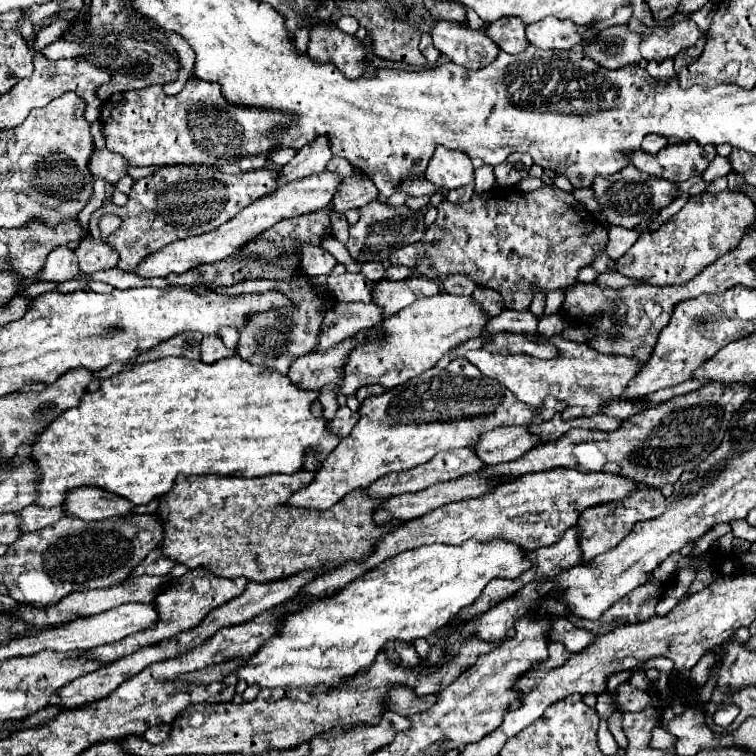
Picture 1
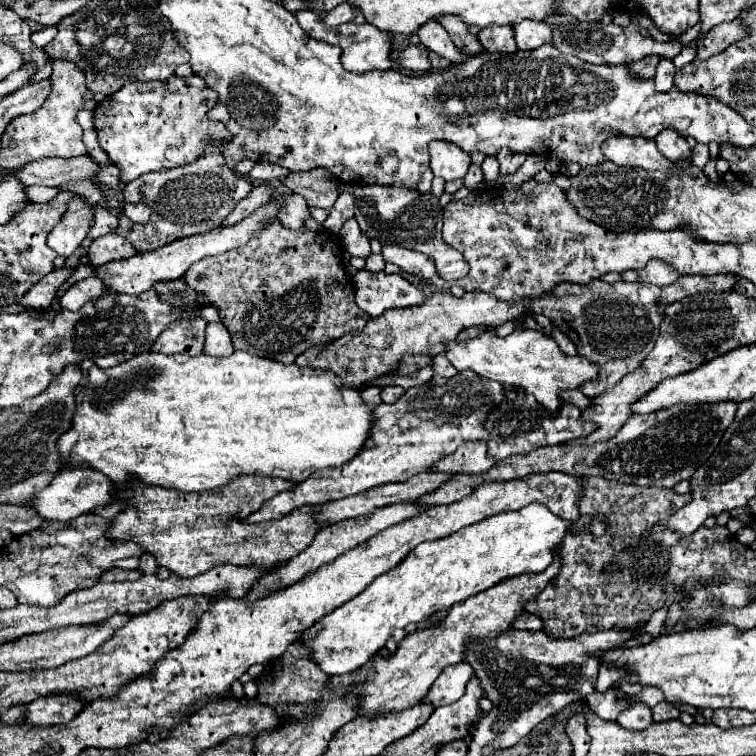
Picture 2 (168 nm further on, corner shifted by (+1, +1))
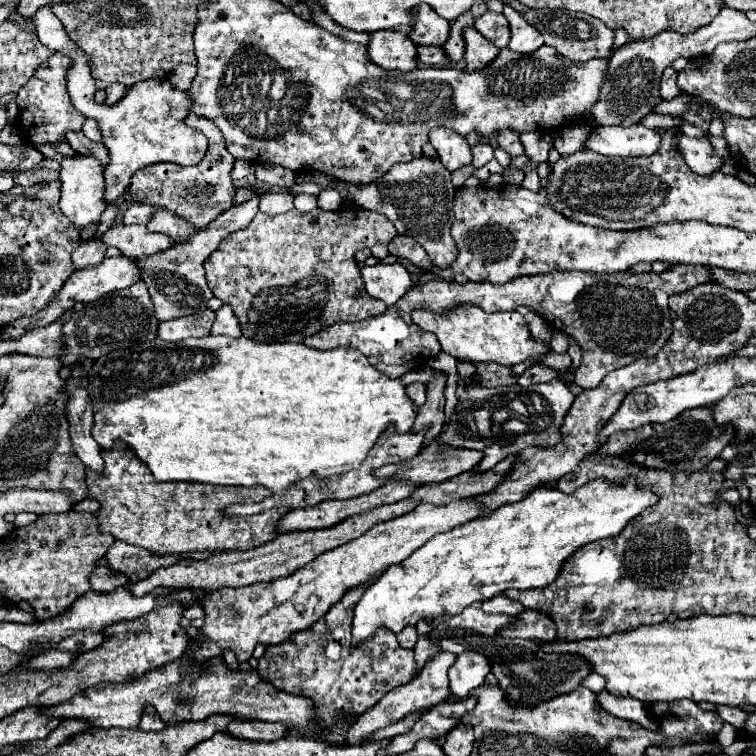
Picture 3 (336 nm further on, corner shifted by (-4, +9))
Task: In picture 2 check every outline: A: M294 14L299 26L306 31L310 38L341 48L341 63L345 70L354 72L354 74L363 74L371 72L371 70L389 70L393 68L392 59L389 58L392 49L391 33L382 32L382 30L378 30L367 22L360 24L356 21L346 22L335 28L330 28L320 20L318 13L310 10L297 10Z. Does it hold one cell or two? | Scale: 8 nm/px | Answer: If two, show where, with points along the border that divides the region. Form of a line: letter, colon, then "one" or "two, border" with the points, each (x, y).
A: one

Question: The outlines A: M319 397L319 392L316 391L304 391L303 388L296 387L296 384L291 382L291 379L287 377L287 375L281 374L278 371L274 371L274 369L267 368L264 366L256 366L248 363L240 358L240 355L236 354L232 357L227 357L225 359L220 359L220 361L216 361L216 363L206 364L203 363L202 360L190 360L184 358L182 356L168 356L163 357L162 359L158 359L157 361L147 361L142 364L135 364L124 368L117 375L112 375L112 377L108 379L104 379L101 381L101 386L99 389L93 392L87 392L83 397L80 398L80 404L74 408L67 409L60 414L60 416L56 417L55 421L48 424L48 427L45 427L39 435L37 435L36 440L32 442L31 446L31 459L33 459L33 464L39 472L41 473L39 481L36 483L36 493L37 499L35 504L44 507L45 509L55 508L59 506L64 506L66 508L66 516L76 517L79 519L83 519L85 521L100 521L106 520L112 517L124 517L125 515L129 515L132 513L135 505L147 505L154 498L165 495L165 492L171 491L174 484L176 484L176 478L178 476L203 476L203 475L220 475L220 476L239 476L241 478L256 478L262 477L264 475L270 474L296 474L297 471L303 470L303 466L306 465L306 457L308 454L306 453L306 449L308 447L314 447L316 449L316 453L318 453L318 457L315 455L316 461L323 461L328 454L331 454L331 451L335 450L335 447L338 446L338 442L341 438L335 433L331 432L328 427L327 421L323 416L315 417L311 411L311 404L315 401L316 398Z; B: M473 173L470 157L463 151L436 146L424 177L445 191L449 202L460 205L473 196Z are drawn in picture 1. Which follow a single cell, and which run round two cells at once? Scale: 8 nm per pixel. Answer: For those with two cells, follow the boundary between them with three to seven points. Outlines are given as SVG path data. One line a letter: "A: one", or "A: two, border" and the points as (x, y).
A: two, border (63, 505), (67, 493), (72, 488), (83, 485), (97, 486), (126, 498), (134, 505)
B: two, border (472, 184), (458, 187), (445, 191)

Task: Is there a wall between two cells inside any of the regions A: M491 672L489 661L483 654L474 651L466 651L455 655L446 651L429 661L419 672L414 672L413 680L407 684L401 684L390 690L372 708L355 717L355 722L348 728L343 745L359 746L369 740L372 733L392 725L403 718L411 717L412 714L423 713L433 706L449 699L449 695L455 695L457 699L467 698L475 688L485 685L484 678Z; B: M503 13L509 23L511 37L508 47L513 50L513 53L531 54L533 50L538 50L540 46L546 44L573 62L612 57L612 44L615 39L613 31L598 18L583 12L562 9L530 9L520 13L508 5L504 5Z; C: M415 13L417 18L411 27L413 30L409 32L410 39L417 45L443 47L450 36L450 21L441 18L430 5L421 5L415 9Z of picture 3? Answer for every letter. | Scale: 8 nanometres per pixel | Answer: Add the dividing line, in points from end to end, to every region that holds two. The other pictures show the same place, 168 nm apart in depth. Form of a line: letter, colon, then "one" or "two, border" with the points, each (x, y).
A: two, border (457, 655), (446, 671), (449, 692), (451, 694)
B: two, border (523, 13), (541, 33), (544, 43)
C: one

